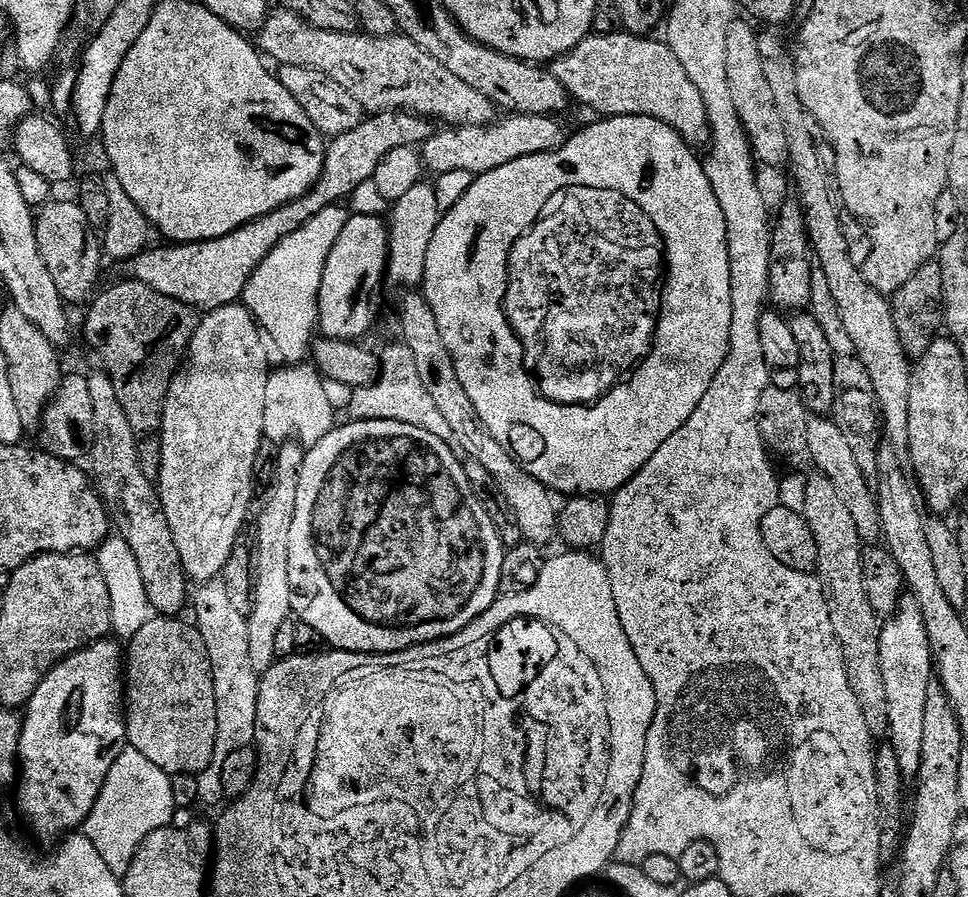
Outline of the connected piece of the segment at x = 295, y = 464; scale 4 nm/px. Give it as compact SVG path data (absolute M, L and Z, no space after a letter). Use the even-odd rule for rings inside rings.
M296 442L279 445L276 453L276 473L271 484L263 489L264 505L256 520L254 531L254 571L256 574L256 597L252 613L248 615L250 660L257 674L262 674L278 657L274 642L278 629L293 615L290 602L290 526L294 526L294 510L298 507L298 482L304 465L305 449Z

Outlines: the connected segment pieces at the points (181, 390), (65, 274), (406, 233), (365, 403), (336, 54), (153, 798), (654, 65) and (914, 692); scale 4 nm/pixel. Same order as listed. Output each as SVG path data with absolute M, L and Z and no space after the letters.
M237 302L221 308L213 308L201 319L198 330L192 339L192 345L188 348L186 363L176 373L168 391L164 407L164 422L162 431L159 433L162 446L162 466L160 467L158 491L166 514L166 522L170 522L170 534L174 534L174 546L178 546L178 554L182 558L184 573L188 576L189 581L205 582L217 579L223 573L226 562L234 550L236 539L245 531L244 519L248 516L248 503L252 500L252 484L254 485L252 475L254 458L258 454L260 443L266 439L266 417L268 415L266 390L270 375L268 356L270 356L269 349L262 346L262 329L243 303Z
M59 198L45 204L36 216L36 237L42 262L46 262L46 270L50 270L50 275L54 277L65 305L83 305L97 291L96 279L100 276L100 263L105 263L106 257L102 251L101 237L97 229L90 226L82 206L75 199Z
M421 182L398 198L392 205L392 220L388 234L388 267L386 276L396 284L405 284L408 290L423 285L426 270L426 250L430 250L430 241L434 230L438 230L442 213L438 208L437 195L431 183Z
M396 342L385 352L381 351L379 357L380 377L370 386L353 389L334 379L324 380L326 398L329 399L332 410L342 412L348 407L352 420L393 420L406 426L425 428L430 434L442 438L442 442L449 444L452 449L459 449L458 434L454 434L450 422L446 422L444 415L438 411L434 398L430 398L426 386L422 386L422 378L418 374L418 366L414 362L410 346Z
M287 10L279 11L273 11L258 31L259 51L269 61L277 60L277 65L293 64L326 74L331 80L338 82L338 86L350 90L350 94L354 94L354 98L358 98L360 105L369 113L375 114L381 110L415 112L417 116L423 116L433 122L441 120L441 125L453 128L482 126L497 119L498 108L490 98L486 98L486 94L480 94L478 90L474 90L474 86L462 82L462 78L446 70L442 62L432 58L422 46L418 46L418 42L408 36L397 34L378 38L356 32L331 32L310 26L310 22L306 22L298 14Z
M128 746L116 759L114 766L110 766L110 774L102 786L94 810L82 825L82 832L90 838L90 842L94 842L94 850L102 854L102 860L110 866L111 872L122 880L129 872L130 862L136 857L140 843L150 834L154 834L154 830L169 827L173 823L172 812L174 813L170 803L170 776L154 766L145 755Z
M612 32L605 36L593 34L588 36L574 50L566 55L551 61L550 71L558 82L568 92L573 101L585 104L588 108L600 112L601 117L610 116L645 116L654 118L658 122L670 125L678 132L689 148L693 150L703 149L711 143L712 131L709 118L706 114L706 102L702 102L702 94L698 86L686 74L682 62L678 62L678 54L663 39L649 38L646 36L634 36L631 32Z
M906 594L902 597L896 607L896 614L883 621L880 629L880 657L882 680L886 682L890 747L898 758L902 774L906 778L916 778L919 777L922 766L926 698L928 687L934 678L934 650L926 634L922 606L918 604L915 596Z

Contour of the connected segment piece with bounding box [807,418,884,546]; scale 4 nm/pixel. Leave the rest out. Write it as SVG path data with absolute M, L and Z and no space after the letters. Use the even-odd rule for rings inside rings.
M816 418L811 421L808 435L809 448L807 455L817 464L819 471L834 482L838 494L842 494L842 502L850 509L854 522L858 526L858 534L865 545L872 546L883 537L882 522L880 521L880 507L876 501L873 485L864 477L860 469L860 460L852 449L853 441L846 434L842 434L840 425L832 418Z

